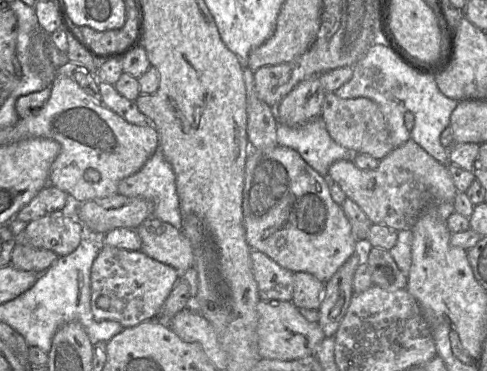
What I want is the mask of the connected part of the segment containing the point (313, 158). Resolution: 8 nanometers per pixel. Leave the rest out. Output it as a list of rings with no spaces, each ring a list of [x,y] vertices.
[[[322,118],[301,126],[290,127],[277,123],[280,146],[296,150],[320,175],[327,177],[329,167],[338,160],[353,160],[358,153],[337,144],[329,135]]]

